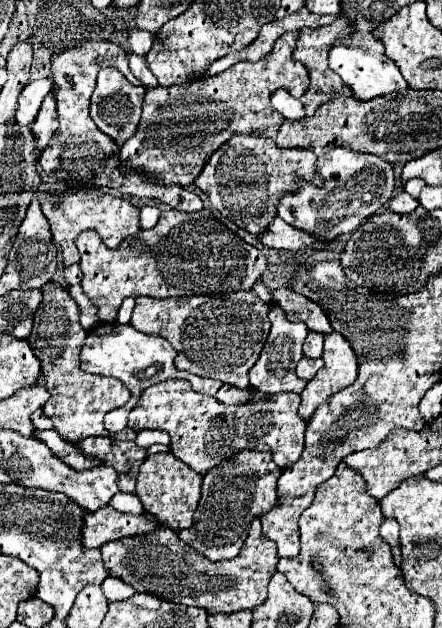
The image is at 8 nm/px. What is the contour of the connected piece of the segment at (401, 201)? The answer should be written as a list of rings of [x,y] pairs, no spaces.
[[[398,192],[392,200],[390,200],[390,210],[396,210],[398,214],[408,214],[408,210],[414,210],[418,206],[418,200],[412,198],[408,192]]]

